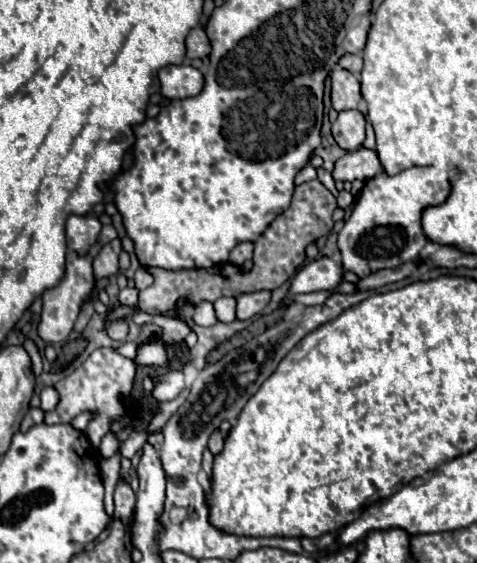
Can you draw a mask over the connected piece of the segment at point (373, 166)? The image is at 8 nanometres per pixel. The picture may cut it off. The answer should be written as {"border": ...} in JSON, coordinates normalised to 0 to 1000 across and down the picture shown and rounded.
{"border":[[[755,261],[738,272],[725,272],[717,282],[709,282],[696,311],[700,311],[700,321],[746,321],[746,318],[771,321],[797,304],[801,304],[801,293],[797,293],[792,272],[784,265]]]}

